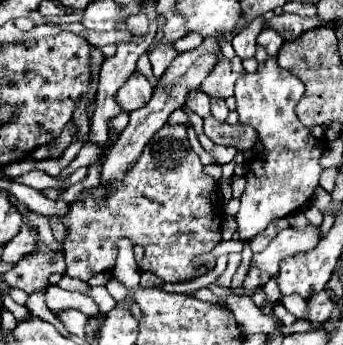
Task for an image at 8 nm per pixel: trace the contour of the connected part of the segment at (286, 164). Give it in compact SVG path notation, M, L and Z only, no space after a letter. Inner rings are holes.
M269 56L263 64L257 66L255 72L243 74L235 84L239 122L257 130L267 152L247 162L247 186L241 194L241 208L235 216L241 240L251 240L273 220L285 218L291 212L299 212L305 204L311 202L313 192L319 186L319 174L323 172L319 158L325 144L323 140L315 138L295 114L295 106L303 92L303 82L291 72L283 70L275 56Z

